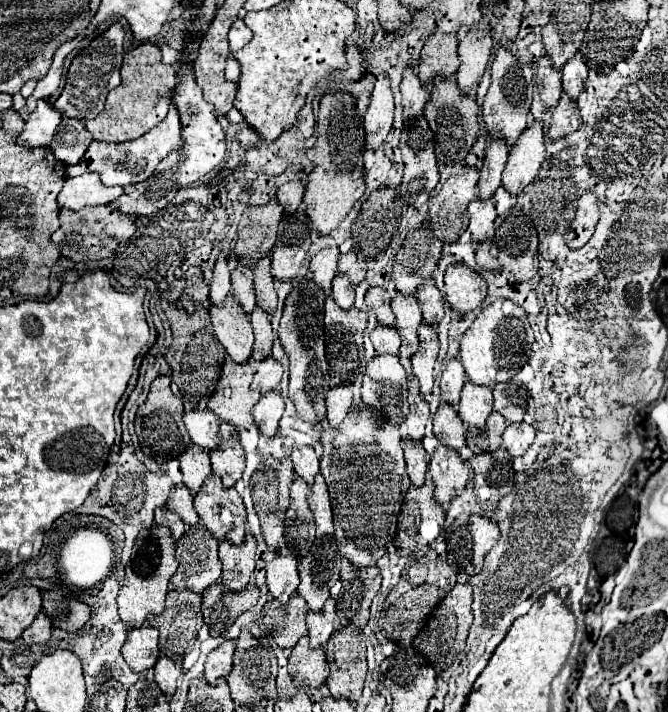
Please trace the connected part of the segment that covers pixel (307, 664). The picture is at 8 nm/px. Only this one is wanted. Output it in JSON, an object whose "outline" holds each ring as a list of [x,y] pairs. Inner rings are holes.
{"outline":[[[302,637],[290,653],[290,677],[294,685],[308,685],[310,689],[318,689],[326,683],[328,663],[324,649],[312,649],[308,645],[308,637]]]}

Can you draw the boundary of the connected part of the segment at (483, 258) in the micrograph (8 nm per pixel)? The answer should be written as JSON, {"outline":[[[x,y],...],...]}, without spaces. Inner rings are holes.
{"outline":[[[488,241],[482,243],[482,245],[478,245],[476,263],[478,263],[480,267],[484,267],[484,269],[490,269],[490,271],[494,271],[494,269],[498,267],[498,257],[492,257],[492,255],[490,255],[490,243],[488,243]]]}

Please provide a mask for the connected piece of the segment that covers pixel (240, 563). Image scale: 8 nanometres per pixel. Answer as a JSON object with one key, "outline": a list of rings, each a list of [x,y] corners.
{"outline":[[[246,535],[242,545],[232,545],[230,541],[222,541],[218,549],[218,557],[222,561],[222,585],[226,591],[238,593],[248,583],[256,569],[256,541],[252,535]]]}

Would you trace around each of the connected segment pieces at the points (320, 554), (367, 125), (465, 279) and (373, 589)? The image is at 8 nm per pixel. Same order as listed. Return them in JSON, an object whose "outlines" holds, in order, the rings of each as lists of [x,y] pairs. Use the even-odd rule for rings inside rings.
{"outlines":[[[[314,535],[314,543],[308,543],[308,551],[292,551],[298,561],[300,585],[298,595],[302,595],[310,611],[322,611],[322,605],[330,597],[330,587],[338,581],[340,551],[330,535]]],[[[378,75],[368,111],[364,115],[364,133],[366,133],[366,149],[376,149],[386,139],[394,117],[394,99],[390,91],[390,83],[384,75]]],[[[452,265],[444,275],[444,297],[448,305],[460,313],[476,311],[486,299],[484,279],[466,265]]],[[[344,563],[340,571],[342,591],[336,597],[336,611],[340,625],[352,625],[364,629],[368,623],[368,609],[374,595],[380,591],[380,571],[376,567],[358,569]]]]}

